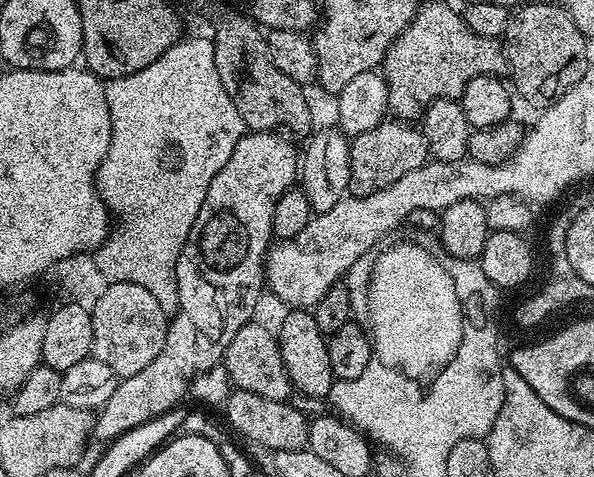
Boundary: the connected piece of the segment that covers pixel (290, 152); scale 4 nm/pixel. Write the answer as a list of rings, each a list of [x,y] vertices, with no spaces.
[[[255,131],[247,132],[239,139],[238,145],[235,146],[230,160],[226,161],[226,165],[222,165],[222,169],[218,169],[218,173],[214,173],[214,181],[210,181],[210,189],[206,189],[206,201],[202,201],[202,209],[198,209],[198,217],[194,217],[194,225],[190,229],[190,233],[186,237],[186,245],[182,245],[182,253],[176,262],[176,288],[178,289],[178,305],[174,314],[171,316],[168,324],[168,332],[165,337],[165,344],[162,345],[161,352],[154,357],[150,365],[139,370],[134,376],[126,376],[117,382],[114,394],[111,395],[110,401],[106,401],[106,405],[100,408],[94,419],[94,435],[98,440],[111,441],[117,439],[120,435],[125,435],[130,429],[134,429],[138,425],[148,423],[152,419],[156,419],[159,415],[165,415],[167,411],[173,410],[177,406],[176,403],[183,395],[189,394],[193,381],[197,375],[206,373],[214,366],[217,366],[223,360],[224,350],[230,345],[230,341],[234,337],[234,333],[238,333],[238,329],[242,329],[242,325],[253,322],[256,311],[256,302],[260,299],[260,290],[263,292],[266,287],[266,276],[264,274],[264,265],[268,248],[273,242],[272,222],[274,221],[274,205],[278,205],[278,201],[286,192],[293,190],[294,184],[298,179],[298,151],[286,139],[287,136],[279,132]]]

